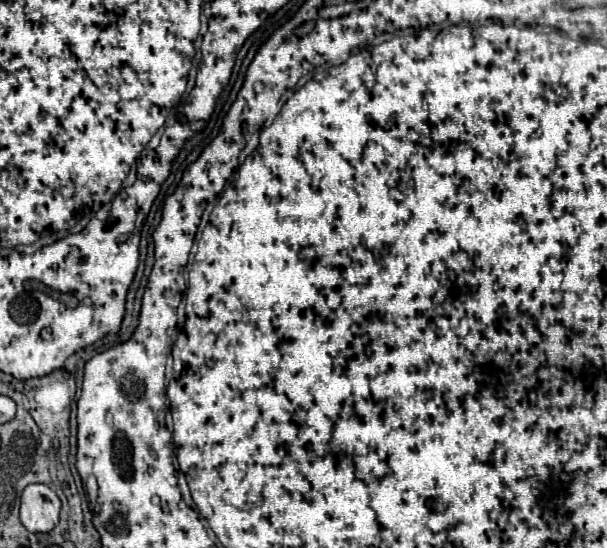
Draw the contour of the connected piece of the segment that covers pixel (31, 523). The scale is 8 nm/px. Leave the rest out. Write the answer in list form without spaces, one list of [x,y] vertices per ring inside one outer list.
[[[30,484],[20,498],[20,522],[28,532],[50,532],[58,524],[60,498],[46,484]]]

